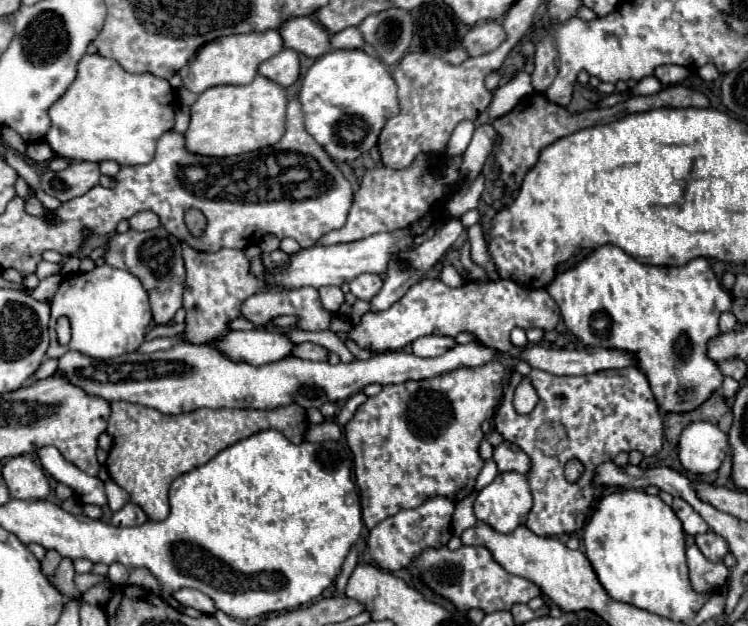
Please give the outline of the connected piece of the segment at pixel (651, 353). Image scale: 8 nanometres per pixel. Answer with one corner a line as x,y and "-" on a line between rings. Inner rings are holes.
615,245
595,249
573,269
559,273
549,283
547,293
559,305
565,327
583,341
585,347
605,347
627,351
635,359
635,367
645,373
657,407
665,413
689,413
701,407
723,383
717,361
709,359
707,345
719,331
719,315
731,309
731,297
721,287
707,259
697,257
681,267
653,267
635,261

